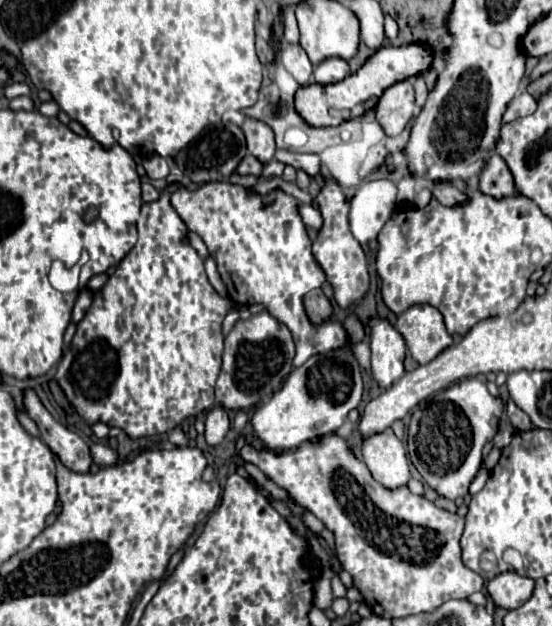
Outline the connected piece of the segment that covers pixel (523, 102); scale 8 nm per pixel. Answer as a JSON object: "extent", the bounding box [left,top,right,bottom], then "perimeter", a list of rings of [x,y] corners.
{"extent":[504,93,536,123],"perimeter":[[[520,93],[510,101],[510,105],[508,105],[506,113],[504,113],[504,121],[508,123],[508,121],[514,121],[518,117],[530,115],[530,113],[534,113],[534,109],[536,109],[536,99],[532,95],[528,95],[528,93]]]}

